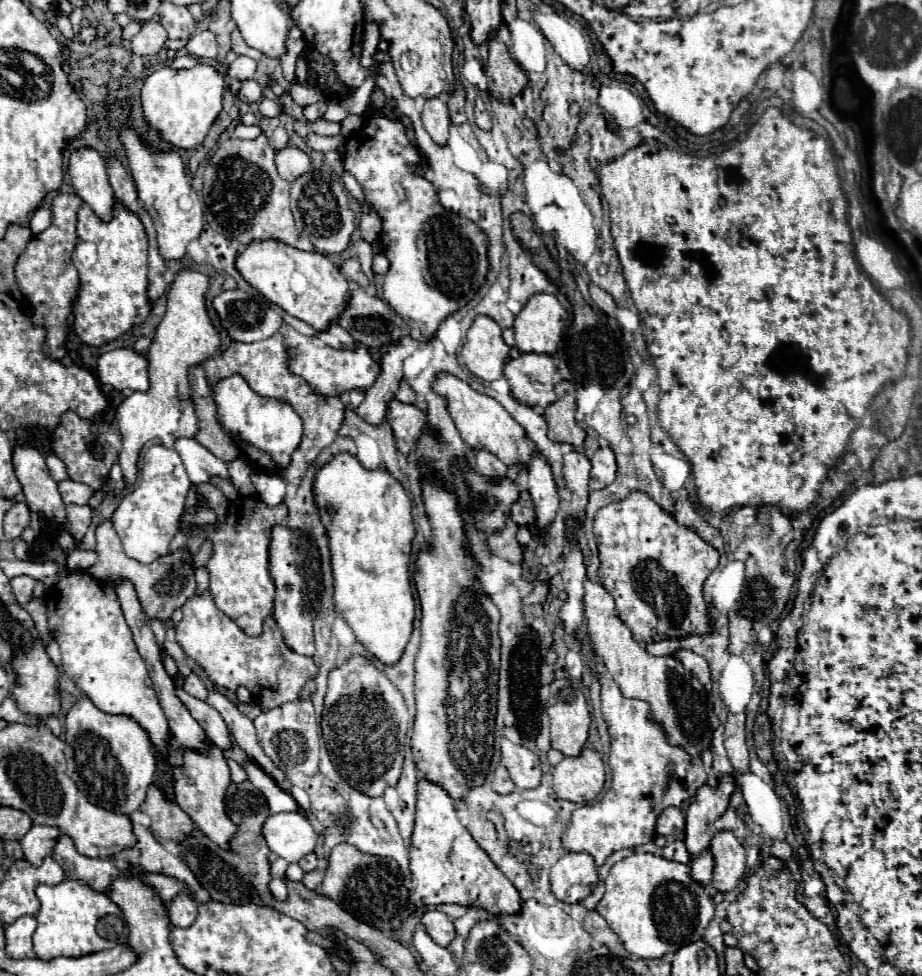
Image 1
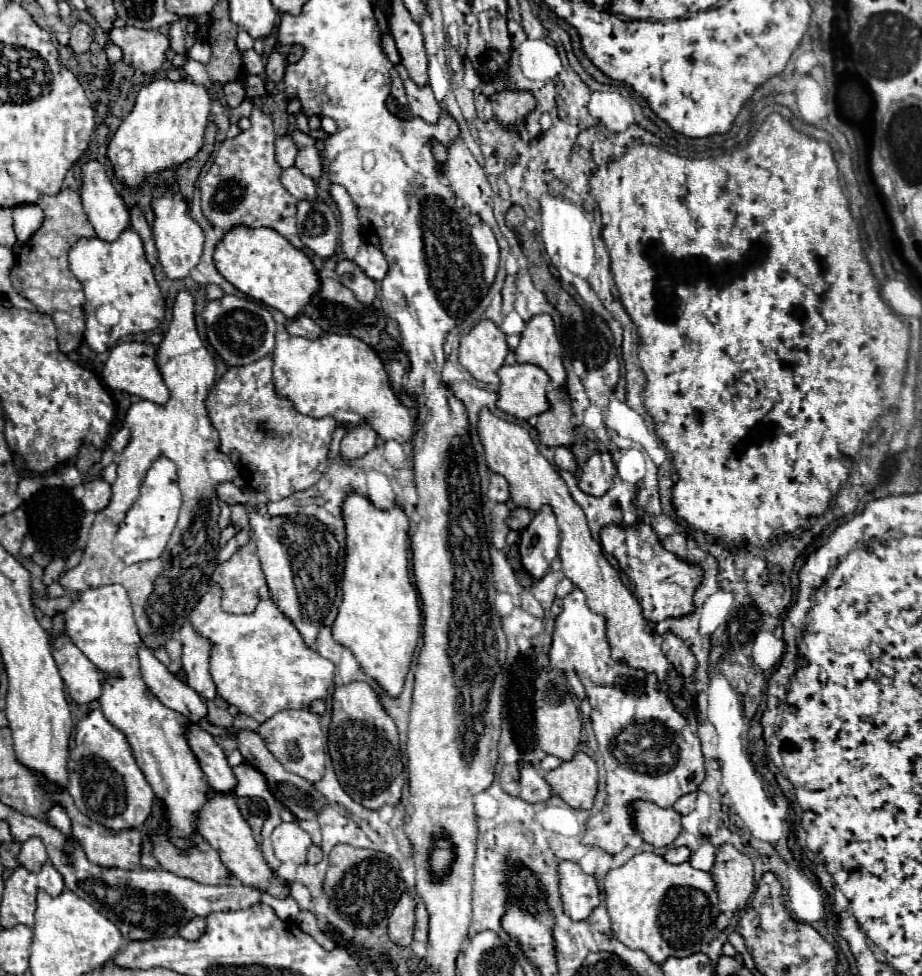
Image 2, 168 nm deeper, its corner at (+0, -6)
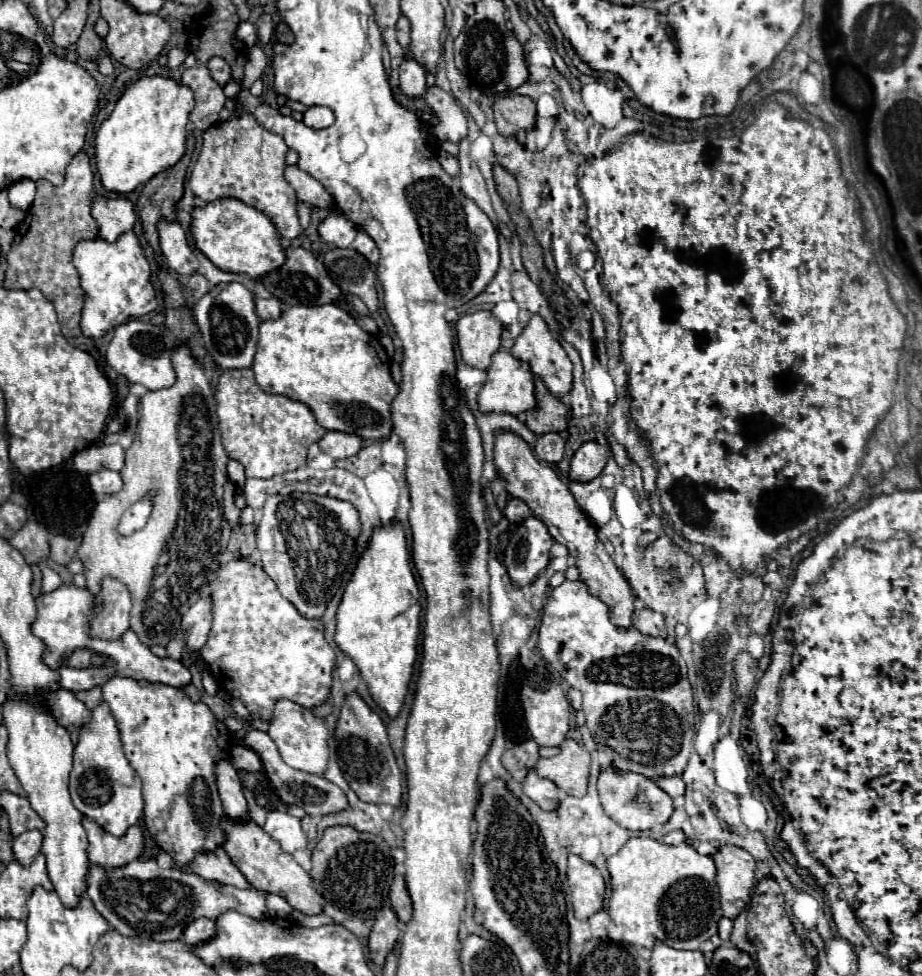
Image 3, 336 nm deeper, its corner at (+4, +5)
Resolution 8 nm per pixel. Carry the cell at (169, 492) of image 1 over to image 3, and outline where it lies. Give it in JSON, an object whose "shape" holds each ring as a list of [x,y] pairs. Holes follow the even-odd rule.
{"shape":[[[149,498],[139,500],[137,504],[133,504],[133,506],[123,514],[123,518],[121,518],[121,522],[119,522],[119,532],[125,534],[125,536],[129,536],[131,532],[143,528],[145,522],[147,522],[147,516],[151,514],[151,508],[153,508],[153,504],[151,504]]]}

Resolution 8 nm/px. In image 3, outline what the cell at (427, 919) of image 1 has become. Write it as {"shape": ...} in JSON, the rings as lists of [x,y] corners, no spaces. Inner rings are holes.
{"shape":[[[401,874],[393,878],[393,886],[389,888],[389,900],[391,900],[393,912],[397,914],[397,920],[403,924],[409,922],[413,908],[411,908],[411,898],[409,898],[409,892],[405,888],[405,880]]]}

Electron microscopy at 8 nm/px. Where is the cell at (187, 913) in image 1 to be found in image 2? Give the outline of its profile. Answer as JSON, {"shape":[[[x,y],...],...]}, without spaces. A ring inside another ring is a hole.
{"shape":[[[193,917],[189,923],[185,923],[179,929],[179,937],[193,941],[193,939],[199,939],[203,935],[203,929],[205,929],[205,919],[203,917]]]}

